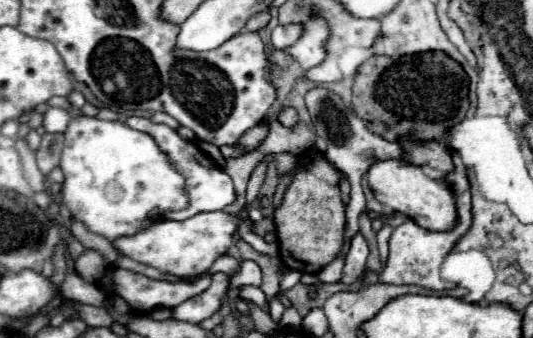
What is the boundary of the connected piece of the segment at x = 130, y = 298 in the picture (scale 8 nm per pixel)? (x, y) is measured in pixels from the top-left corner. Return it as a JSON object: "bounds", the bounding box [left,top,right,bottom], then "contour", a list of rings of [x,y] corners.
{"bounds":[113,267,211,313],"contour":[[[121,267],[113,269],[115,277],[115,293],[121,295],[135,313],[149,313],[155,307],[177,307],[187,299],[203,293],[211,277],[197,279],[193,283],[169,283],[169,281],[155,281],[139,273],[125,271]]]}

